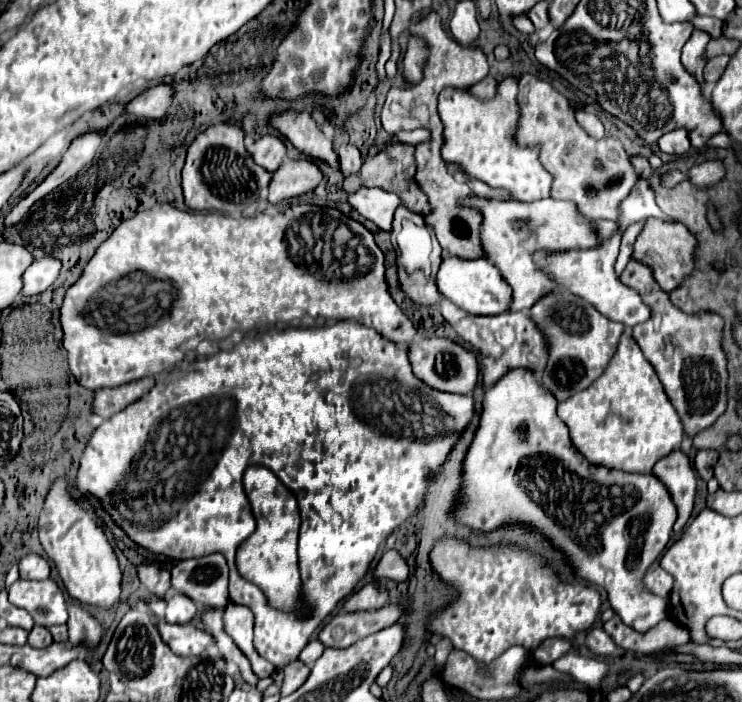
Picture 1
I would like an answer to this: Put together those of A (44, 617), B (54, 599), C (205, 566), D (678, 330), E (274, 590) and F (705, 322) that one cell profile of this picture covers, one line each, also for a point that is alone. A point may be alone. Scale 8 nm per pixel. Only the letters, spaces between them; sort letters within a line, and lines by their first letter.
A B
C
D F
E

